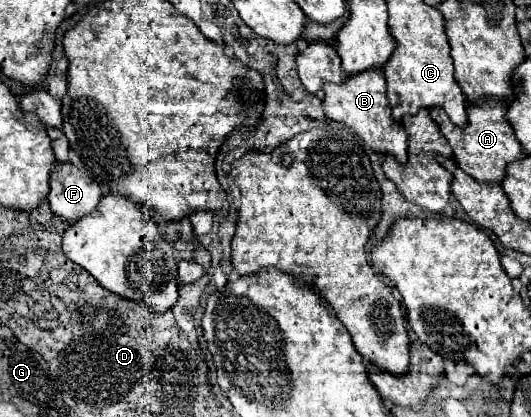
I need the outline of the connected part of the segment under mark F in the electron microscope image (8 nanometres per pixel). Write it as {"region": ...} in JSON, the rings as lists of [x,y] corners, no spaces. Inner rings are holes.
{"region":[[[56,162],[48,194],[50,208],[56,216],[68,224],[74,224],[76,220],[88,216],[88,212],[94,212],[100,198],[102,190],[86,168]]]}

